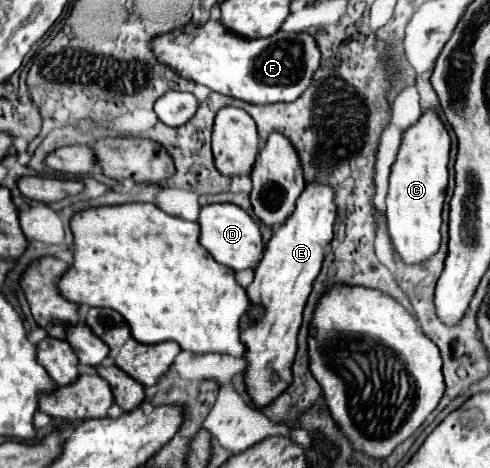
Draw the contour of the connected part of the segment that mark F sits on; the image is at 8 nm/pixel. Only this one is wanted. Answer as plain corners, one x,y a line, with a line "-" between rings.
212,18
204,26
188,24
154,40
154,52
162,64
168,64
184,78
208,86
218,94
226,94
250,104
294,102
310,86
320,66
320,50
316,40
306,32
284,32
268,38
248,40
238,36

